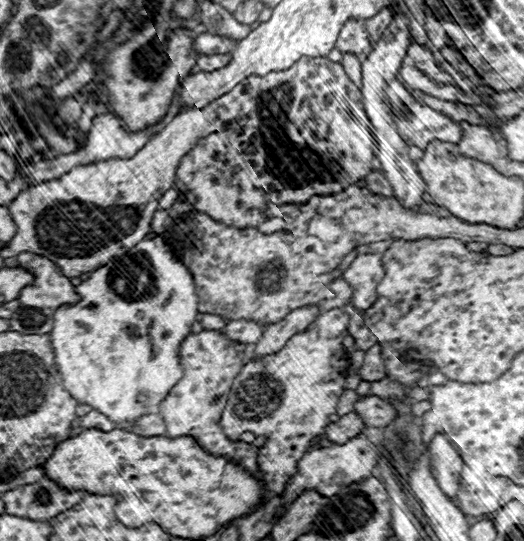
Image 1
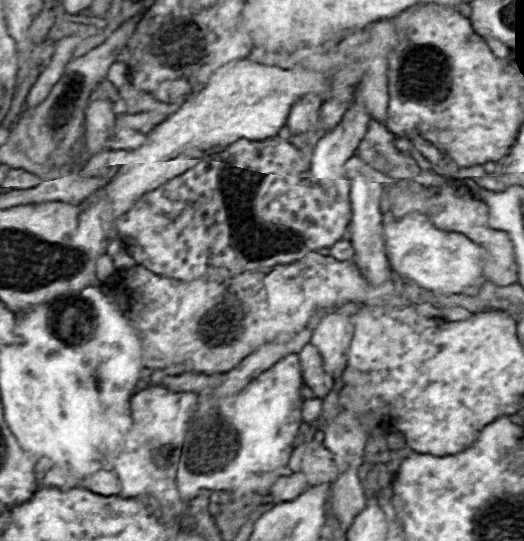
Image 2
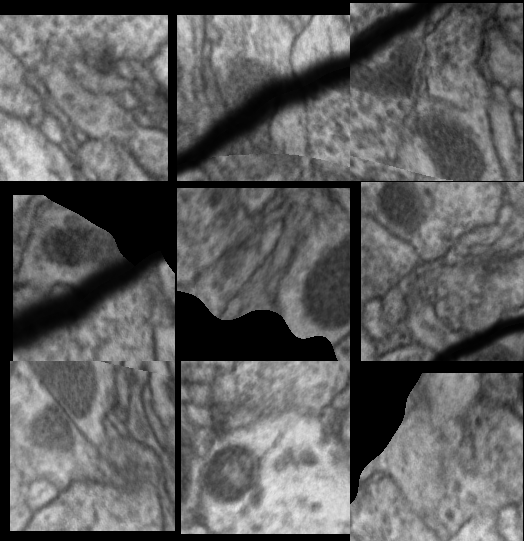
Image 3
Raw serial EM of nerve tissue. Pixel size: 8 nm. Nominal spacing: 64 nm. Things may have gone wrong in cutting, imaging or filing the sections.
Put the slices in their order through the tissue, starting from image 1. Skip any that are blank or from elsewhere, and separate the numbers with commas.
1, 2, 3

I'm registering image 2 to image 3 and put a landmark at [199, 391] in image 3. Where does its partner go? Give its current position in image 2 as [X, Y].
[123, 257]

